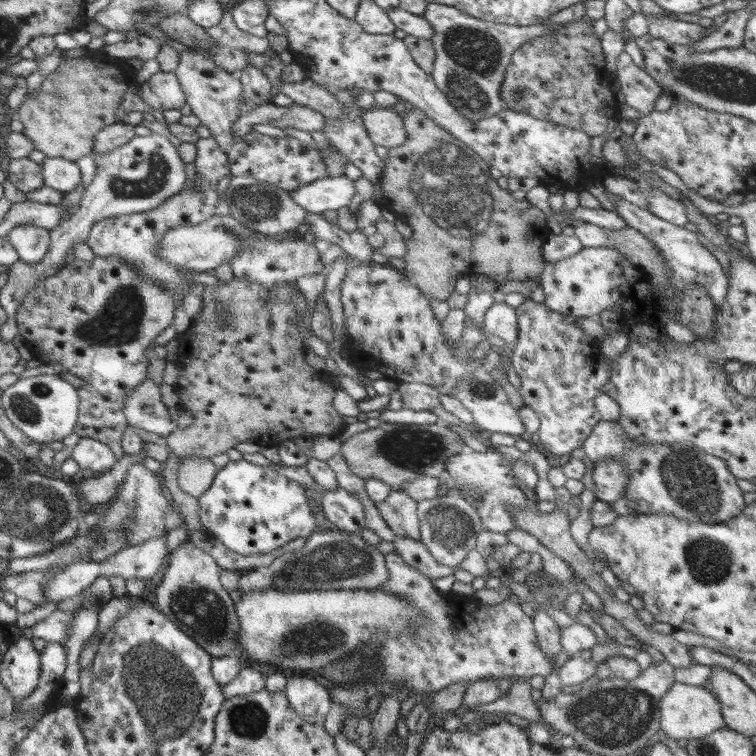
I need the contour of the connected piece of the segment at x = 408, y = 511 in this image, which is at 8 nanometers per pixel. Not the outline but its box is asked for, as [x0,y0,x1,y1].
[375,490,421,541]

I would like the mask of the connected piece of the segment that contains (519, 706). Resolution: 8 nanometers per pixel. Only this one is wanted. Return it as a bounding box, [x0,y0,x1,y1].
[476,679,542,722]

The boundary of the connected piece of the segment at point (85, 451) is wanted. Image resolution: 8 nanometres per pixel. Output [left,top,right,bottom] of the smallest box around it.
[71,438,116,474]

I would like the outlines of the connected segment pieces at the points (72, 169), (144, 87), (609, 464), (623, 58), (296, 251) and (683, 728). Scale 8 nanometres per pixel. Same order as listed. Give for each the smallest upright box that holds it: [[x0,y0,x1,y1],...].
[[40,156,82,193],[141,72,185,112],[592,459,627,502],[615,52,663,114],[231,238,327,289],[660,681,724,740]]

